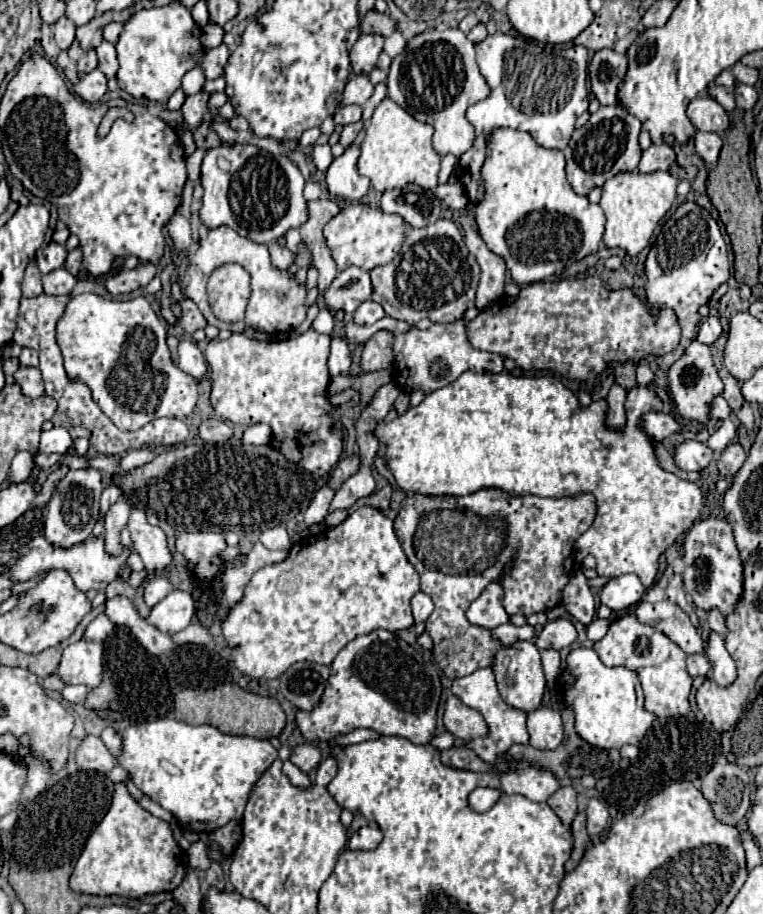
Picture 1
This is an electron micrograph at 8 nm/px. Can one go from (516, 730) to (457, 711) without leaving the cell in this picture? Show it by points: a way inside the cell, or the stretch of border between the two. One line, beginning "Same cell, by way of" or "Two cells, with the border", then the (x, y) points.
Two cells, with the border (453, 696), (459, 697), (466, 705), (477, 709), (484, 716), (489, 727), (489, 735), (487, 737), (480, 737), (479, 739), (466, 742)

